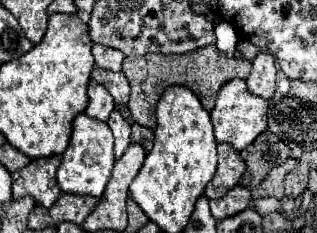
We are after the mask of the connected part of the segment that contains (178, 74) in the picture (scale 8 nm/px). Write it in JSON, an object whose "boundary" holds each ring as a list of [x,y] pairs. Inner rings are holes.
{"boundary":[[[206,46],[206,48],[200,48],[200,50],[194,50],[194,52],[188,52],[188,54],[146,54],[142,58],[132,58],[132,56],[126,56],[124,62],[122,62],[122,72],[126,74],[128,82],[130,82],[130,88],[132,88],[132,94],[130,94],[130,102],[128,102],[128,110],[132,114],[132,120],[140,126],[146,126],[146,128],[154,128],[154,114],[152,110],[156,108],[156,102],[158,98],[164,94],[164,90],[168,86],[186,86],[190,88],[202,102],[202,106],[210,112],[214,108],[214,100],[216,100],[216,94],[218,90],[234,80],[234,78],[248,78],[250,76],[250,60],[246,58],[228,58],[224,52],[220,52],[216,46]]]}

